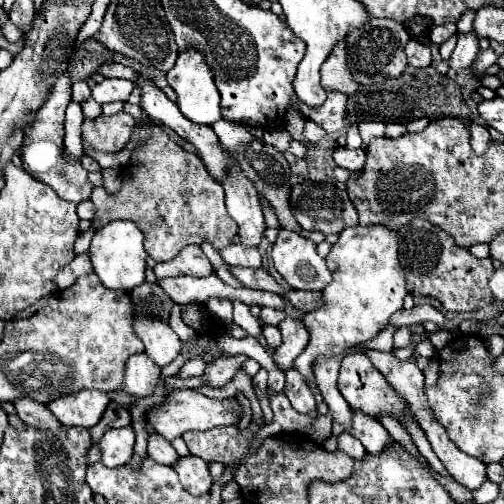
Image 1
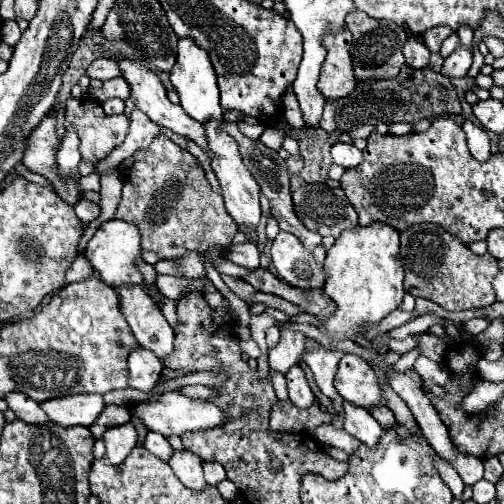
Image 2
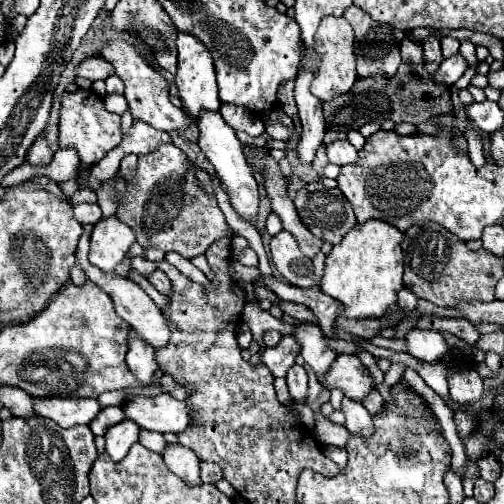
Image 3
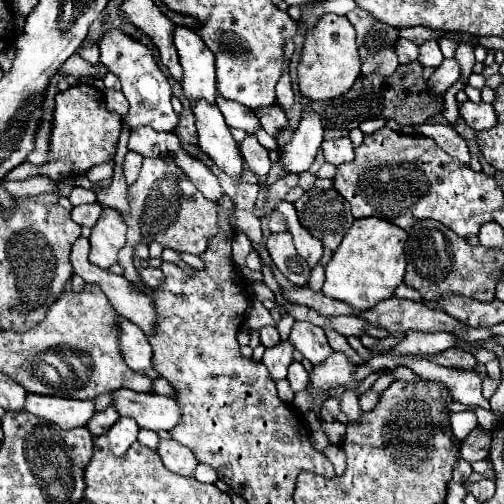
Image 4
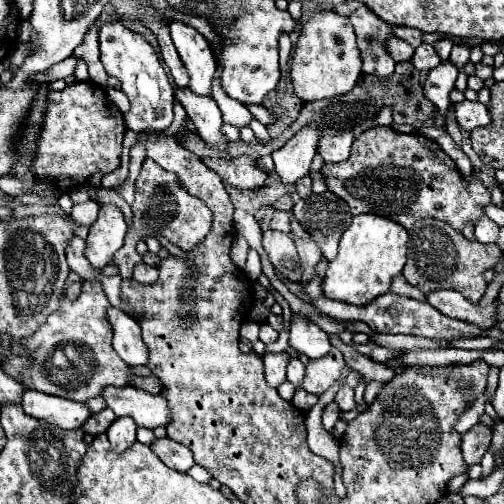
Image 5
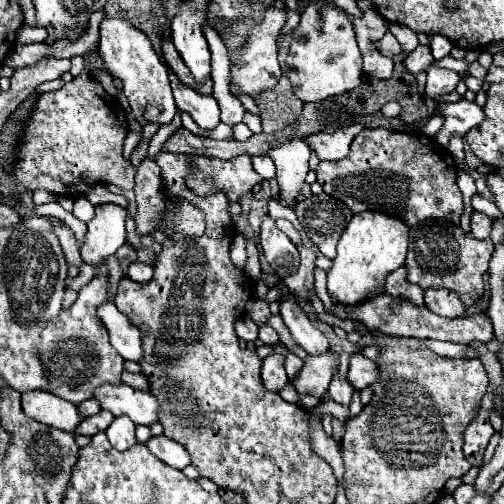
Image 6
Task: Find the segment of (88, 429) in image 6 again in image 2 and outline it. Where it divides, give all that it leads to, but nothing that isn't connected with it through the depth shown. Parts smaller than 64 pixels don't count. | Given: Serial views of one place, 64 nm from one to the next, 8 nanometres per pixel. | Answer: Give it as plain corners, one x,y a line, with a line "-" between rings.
106,406
102,410
102,414
96,418
96,424
90,426
90,432
94,434
94,438
102,438
102,434
112,428
112,426
120,426
130,422
130,412
124,406

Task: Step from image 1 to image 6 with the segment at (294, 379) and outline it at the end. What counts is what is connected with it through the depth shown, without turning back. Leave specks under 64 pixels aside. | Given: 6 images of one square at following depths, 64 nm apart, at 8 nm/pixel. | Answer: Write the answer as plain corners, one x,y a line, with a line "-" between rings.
286,352
286,354
284,354
284,368
286,368
288,376
292,378
292,376
296,376
296,374
300,372
300,368
302,368
302,360
300,360
296,354

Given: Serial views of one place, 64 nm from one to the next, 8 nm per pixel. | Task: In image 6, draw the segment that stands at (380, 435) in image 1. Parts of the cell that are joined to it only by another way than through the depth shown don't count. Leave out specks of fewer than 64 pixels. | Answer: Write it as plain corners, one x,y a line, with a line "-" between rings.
336,370
336,376
332,376
332,384
330,384
330,388
328,388
330,398
332,398
334,402
340,402
340,404
344,404
344,406
350,406
352,392
354,392
354,390
352,390
352,386
348,384
348,380
346,380
344,376
340,376
338,370

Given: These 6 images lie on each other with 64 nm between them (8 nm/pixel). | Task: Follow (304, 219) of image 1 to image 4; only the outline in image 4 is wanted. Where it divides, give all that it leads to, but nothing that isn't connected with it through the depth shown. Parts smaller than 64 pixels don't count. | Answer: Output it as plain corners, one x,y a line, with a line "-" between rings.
310,188
296,200
294,204
300,224
318,240
322,240
324,248
334,252
342,242
344,234
354,222
350,212
350,204
334,190
318,190

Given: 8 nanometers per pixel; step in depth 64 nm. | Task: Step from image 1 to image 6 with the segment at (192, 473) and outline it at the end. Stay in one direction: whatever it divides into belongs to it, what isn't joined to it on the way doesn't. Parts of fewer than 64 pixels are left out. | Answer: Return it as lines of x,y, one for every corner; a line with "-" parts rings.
152,436
148,442
146,442
148,450
160,458
164,464
172,466
172,468
186,468
190,464
190,454
186,452
184,446
180,446
178,442
166,438
166,436

